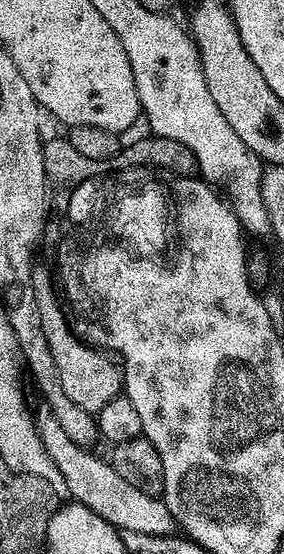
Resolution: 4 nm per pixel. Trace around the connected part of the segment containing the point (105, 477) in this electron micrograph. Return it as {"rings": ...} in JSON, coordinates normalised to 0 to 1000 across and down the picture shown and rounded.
{"rings":[[[137,727],[134,745],[127,740],[113,753],[141,798],[169,816],[169,827],[183,827],[225,870],[239,870],[243,897],[264,908],[310,913],[324,928],[352,928],[352,935],[366,935],[366,942],[391,946],[419,962],[616,966],[620,948],[606,935],[606,921],[592,921],[585,904],[567,895],[507,892],[507,884],[423,863],[423,856],[408,856],[408,848],[387,839],[384,829],[359,825],[356,830],[338,818],[303,810],[313,807],[239,791],[239,782],[218,774],[211,762],[197,762],[197,747],[183,747],[162,727]]]}

